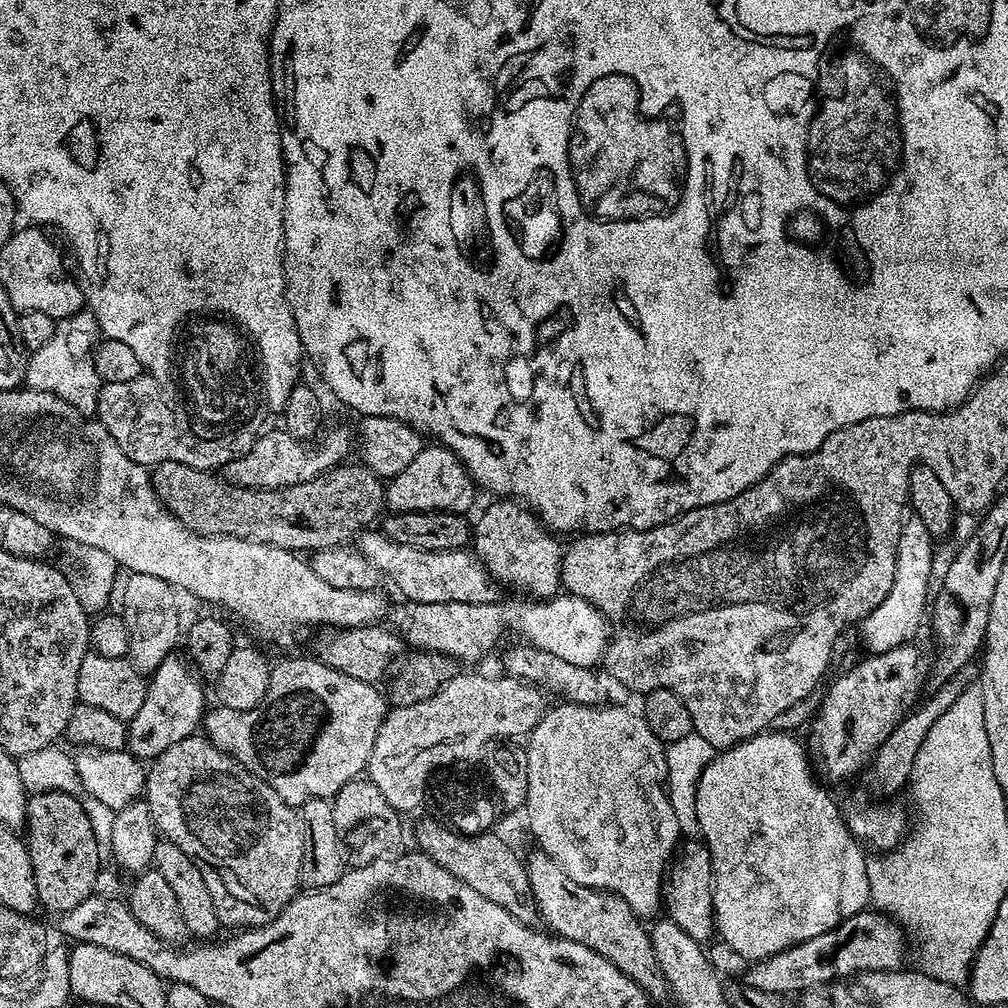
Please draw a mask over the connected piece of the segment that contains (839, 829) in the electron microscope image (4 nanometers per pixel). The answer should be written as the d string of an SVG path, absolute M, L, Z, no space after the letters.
M765 730L760 735L752 736L732 748L723 749L719 754L713 755L706 770L702 770L700 781L697 783L696 808L699 835L712 859L712 912L716 915L716 932L738 955L745 956L745 961L748 962L764 960L767 956L773 956L790 946L806 942L818 934L826 934L830 929L837 928L847 916L865 911L872 899L868 881L868 860L866 855L864 856L865 849L848 829L842 808L840 812L839 806L832 801L831 794L816 785L817 777L810 767L805 745L803 748L795 740L796 738L795 735L786 732Z

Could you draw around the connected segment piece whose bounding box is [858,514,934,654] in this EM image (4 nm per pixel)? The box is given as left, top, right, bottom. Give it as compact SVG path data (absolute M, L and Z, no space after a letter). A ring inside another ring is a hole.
M909 515L900 531L894 586L890 588L890 594L886 594L878 607L858 625L858 631L869 653L885 652L911 641L912 635L919 630L920 623L926 620L926 609L930 604L928 587L932 584L932 545L933 536L927 532L923 522L916 515Z

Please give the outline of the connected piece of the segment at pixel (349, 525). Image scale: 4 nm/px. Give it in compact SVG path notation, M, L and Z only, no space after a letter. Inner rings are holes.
M162 462L151 477L154 490L166 510L170 510L182 526L200 536L236 536L239 540L257 540L304 554L304 551L337 547L347 541L344 540L347 536L375 525L372 523L376 515L378 520L385 511L385 481L362 462L350 463L331 468L312 481L276 489L229 484L219 475L191 468L182 462Z

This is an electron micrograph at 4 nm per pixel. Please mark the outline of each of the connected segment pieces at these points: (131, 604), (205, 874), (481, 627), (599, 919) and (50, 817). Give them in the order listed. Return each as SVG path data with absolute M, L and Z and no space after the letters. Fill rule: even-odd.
M131 573L124 584L124 609L122 615L129 634L127 659L142 674L151 674L167 656L177 651L176 643L182 640L180 608L176 605L177 593L172 585L154 574Z
M193 734L182 738L182 742L174 742L174 746L170 746L170 750L166 750L147 765L142 800L150 810L152 822L156 825L159 835L178 846L178 849L182 850L186 857L192 859L194 865L198 866L198 870L202 872L202 879L206 882L206 887L210 890L210 896L213 898L217 918L225 929L228 927L232 928L228 930L247 930L269 924L274 918L278 918L280 911L301 891L300 871L304 853L304 832L300 828L297 809L282 798L278 798L278 794L266 781L247 772L234 757L227 756L225 752L215 748L203 735Z
M557 594L551 600L523 599L513 604L399 602L392 608L390 624L405 645L421 652L452 656L458 662L465 660L468 666L490 655L507 632L513 632L523 643L546 650L574 666L595 669L601 663L604 647L610 639L610 625L593 604L571 594Z
M536 850L533 853L533 856L530 858L527 857L526 860L530 890L536 903L539 919L541 921L545 920L548 923L546 925L547 931L555 934L561 940L576 940L582 946L586 946L590 950L602 954L602 958L614 962L614 966L618 966L630 979L638 982L638 986L642 986L642 990L653 1001L662 999L664 995L667 997L670 992L668 983L658 966L658 958L654 958L649 929L645 925L644 928L640 925L643 924L641 917L632 912L627 902L620 896L617 896L615 892L604 892L601 888L582 886L578 882L574 882L574 878L566 875L545 852Z
M38 792L28 797L28 819L26 843L30 862L34 866L34 882L38 886L39 907L48 912L59 914L74 910L78 902L86 902L97 891L96 879L100 876L102 857L98 854L98 844L94 838L94 830L90 826L90 818L86 814L83 803L75 795L66 792Z

